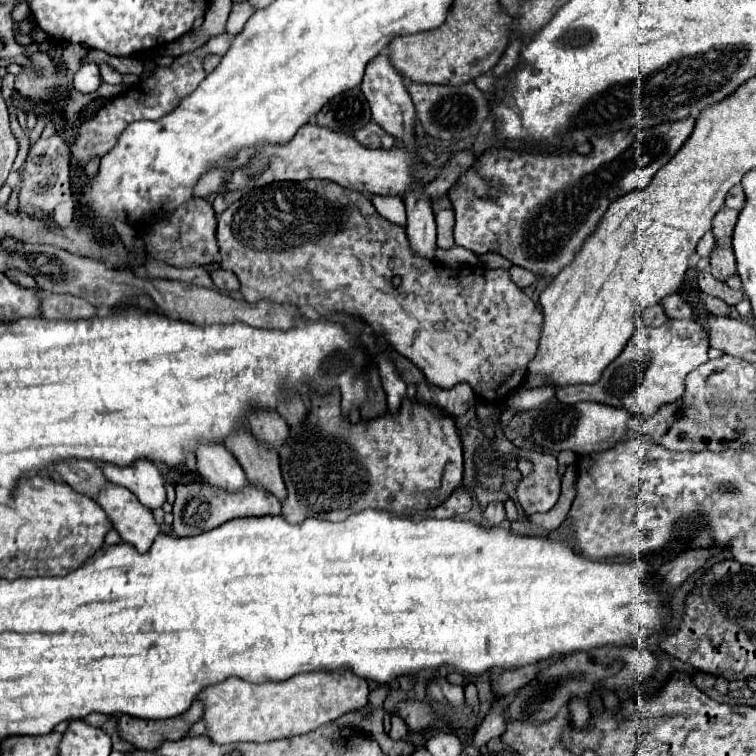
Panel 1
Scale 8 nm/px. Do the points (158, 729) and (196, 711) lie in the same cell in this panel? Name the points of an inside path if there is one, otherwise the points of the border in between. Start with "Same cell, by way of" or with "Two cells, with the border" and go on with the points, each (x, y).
Same cell, by way of (178, 725)

